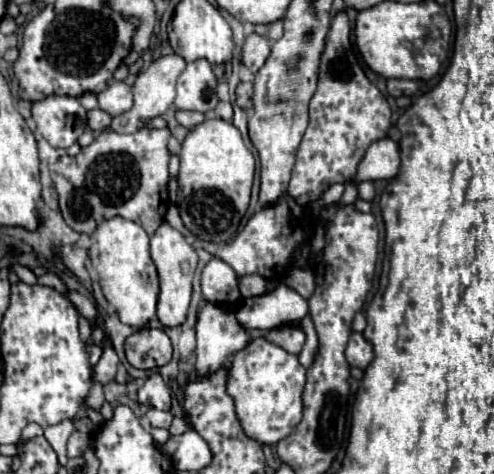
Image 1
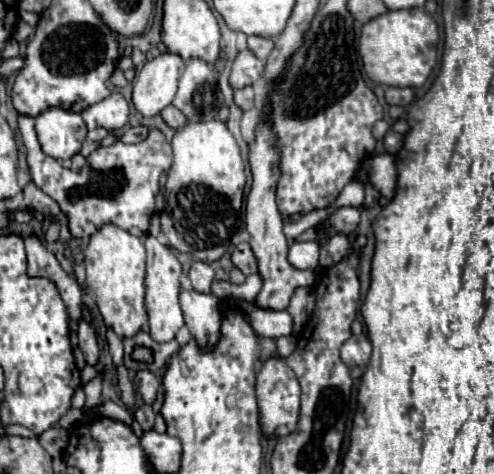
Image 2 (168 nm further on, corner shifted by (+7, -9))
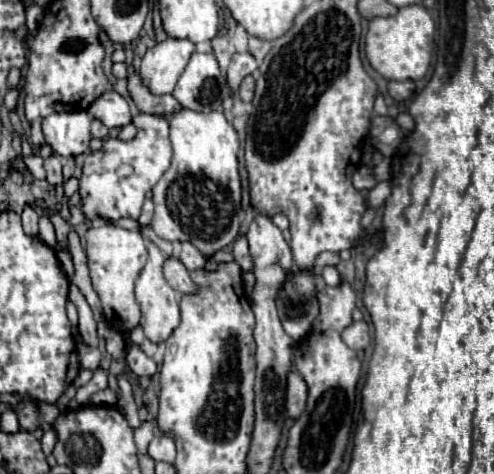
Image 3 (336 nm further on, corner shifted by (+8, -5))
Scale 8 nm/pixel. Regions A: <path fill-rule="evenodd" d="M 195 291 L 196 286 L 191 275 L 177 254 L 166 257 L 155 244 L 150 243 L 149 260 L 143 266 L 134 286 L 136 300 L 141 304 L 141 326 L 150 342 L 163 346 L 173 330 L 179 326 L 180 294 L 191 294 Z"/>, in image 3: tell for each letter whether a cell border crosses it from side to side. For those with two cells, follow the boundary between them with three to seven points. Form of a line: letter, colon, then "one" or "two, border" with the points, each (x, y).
A: two, border (166, 257), (162, 263), (162, 273), (166, 281), (180, 293)

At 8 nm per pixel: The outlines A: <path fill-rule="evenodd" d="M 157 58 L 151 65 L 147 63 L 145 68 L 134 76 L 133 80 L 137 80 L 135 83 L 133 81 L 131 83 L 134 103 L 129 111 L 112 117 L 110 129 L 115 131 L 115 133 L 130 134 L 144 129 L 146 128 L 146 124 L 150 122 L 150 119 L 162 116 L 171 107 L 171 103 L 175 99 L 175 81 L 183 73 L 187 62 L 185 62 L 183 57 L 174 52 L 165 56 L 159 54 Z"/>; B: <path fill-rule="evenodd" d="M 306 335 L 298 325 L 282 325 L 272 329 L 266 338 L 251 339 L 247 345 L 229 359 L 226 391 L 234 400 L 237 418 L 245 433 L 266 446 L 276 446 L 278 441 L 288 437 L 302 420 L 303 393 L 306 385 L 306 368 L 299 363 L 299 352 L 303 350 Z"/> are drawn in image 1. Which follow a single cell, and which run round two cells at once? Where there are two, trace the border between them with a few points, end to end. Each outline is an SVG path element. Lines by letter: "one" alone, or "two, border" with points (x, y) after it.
A: one
B: two, border (266, 337), (269, 341), (281, 346), (288, 352), (298, 355)

